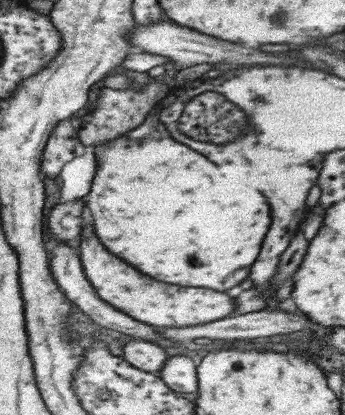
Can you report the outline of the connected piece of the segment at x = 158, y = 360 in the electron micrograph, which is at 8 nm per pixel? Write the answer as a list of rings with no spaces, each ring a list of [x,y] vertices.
[[[129,341],[123,345],[123,355],[121,355],[129,365],[141,369],[143,373],[155,375],[155,371],[163,365],[165,361],[165,351],[163,347],[157,347],[155,343],[149,341]]]

